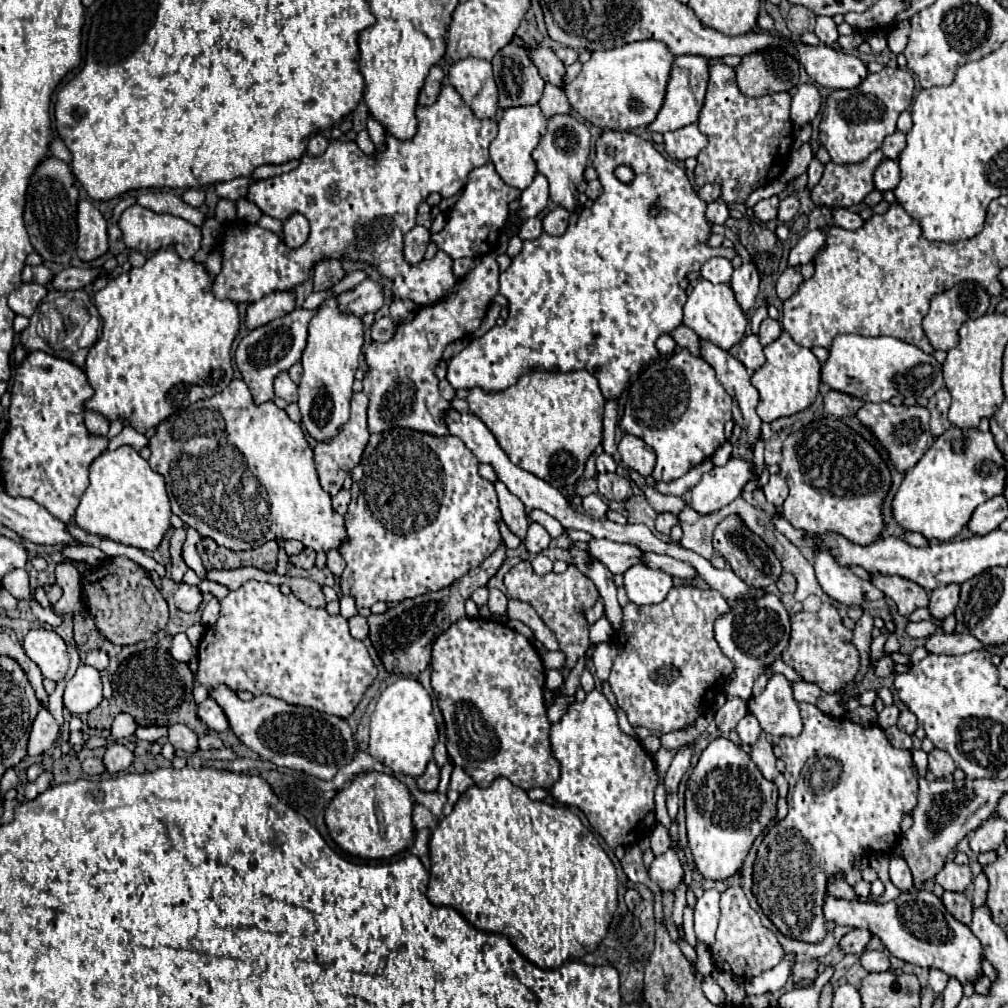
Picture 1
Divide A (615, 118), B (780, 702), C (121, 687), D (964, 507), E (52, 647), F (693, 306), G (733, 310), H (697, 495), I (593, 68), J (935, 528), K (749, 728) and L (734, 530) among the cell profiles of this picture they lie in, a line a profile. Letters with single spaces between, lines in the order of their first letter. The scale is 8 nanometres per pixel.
A I
B
C
D J
E
F G
H
K
L

